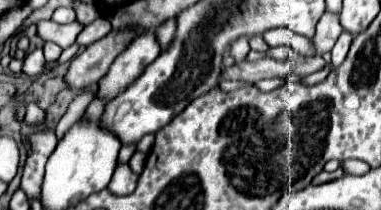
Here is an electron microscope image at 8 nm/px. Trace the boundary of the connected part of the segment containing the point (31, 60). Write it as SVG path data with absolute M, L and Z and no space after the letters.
M42 48L35 49L25 57L22 71L28 75L39 75L44 72L45 62Z

